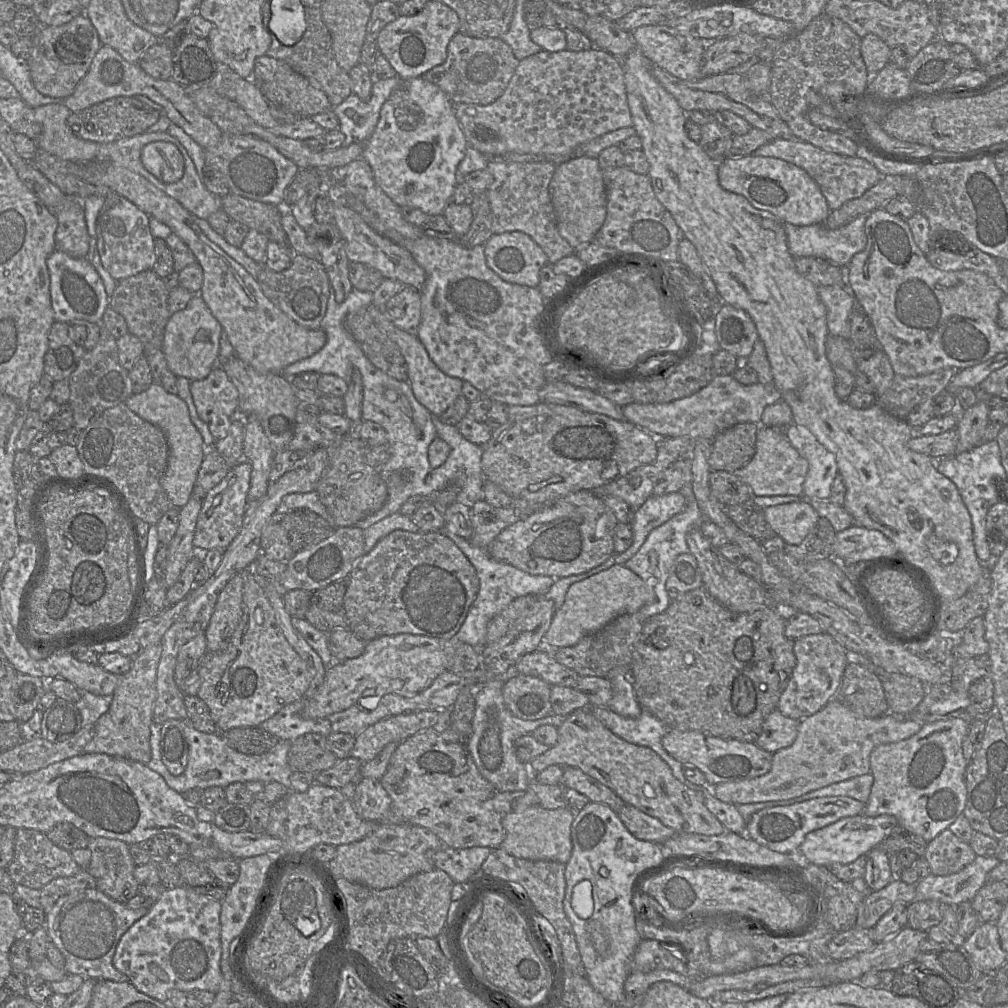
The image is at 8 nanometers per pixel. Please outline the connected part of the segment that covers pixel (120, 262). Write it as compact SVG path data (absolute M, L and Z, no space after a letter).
M111 191L105 198L96 221L96 242L101 263L117 281L142 271L153 270L156 255L149 227L149 216L125 197Z

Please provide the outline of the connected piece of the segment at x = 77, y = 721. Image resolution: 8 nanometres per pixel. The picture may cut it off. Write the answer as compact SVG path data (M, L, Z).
M57 698L43 714L41 737L50 742L62 742L81 728L82 718L76 704Z

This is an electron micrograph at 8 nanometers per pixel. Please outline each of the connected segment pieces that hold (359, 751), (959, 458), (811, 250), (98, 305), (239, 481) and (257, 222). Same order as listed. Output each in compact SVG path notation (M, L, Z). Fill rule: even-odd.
M450 709L414 711L390 716L370 725L355 736L356 742L350 757L365 763L374 759L389 743L399 744L427 728L442 732L449 729L450 725Z
M997 440L988 441L966 452L936 459L935 467L956 485L971 516L973 542L977 558L984 568L990 568L991 573L995 557L991 554L986 539L986 516L989 508L1000 501L997 493L998 482L1007 479L1001 463Z
M868 214L859 215L847 225L834 230L826 228L823 223L808 226L784 223L789 251L794 258L819 257L841 268L846 268L853 256L866 247L864 224L867 217Z
M55 250L47 258L50 276L51 306L55 321L72 324L75 321L87 321L100 324L109 298L99 274L88 258L74 258Z
M245 460L230 469L227 476L207 492L202 500L202 508L198 514L193 538L196 554L201 554L202 556L202 553L208 550L225 550L239 534L247 508L247 496L251 486L251 472L252 466Z
M230 192L221 198L221 206L232 221L264 234L269 241L289 246L277 205L247 199Z

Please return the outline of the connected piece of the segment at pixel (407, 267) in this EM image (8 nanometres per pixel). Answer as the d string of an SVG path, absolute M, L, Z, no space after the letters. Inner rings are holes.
M333 204L333 216L345 241L349 262L367 264L378 270L384 278L397 280L405 286L415 289L423 287L426 273L408 250L373 230L357 212L348 206Z

